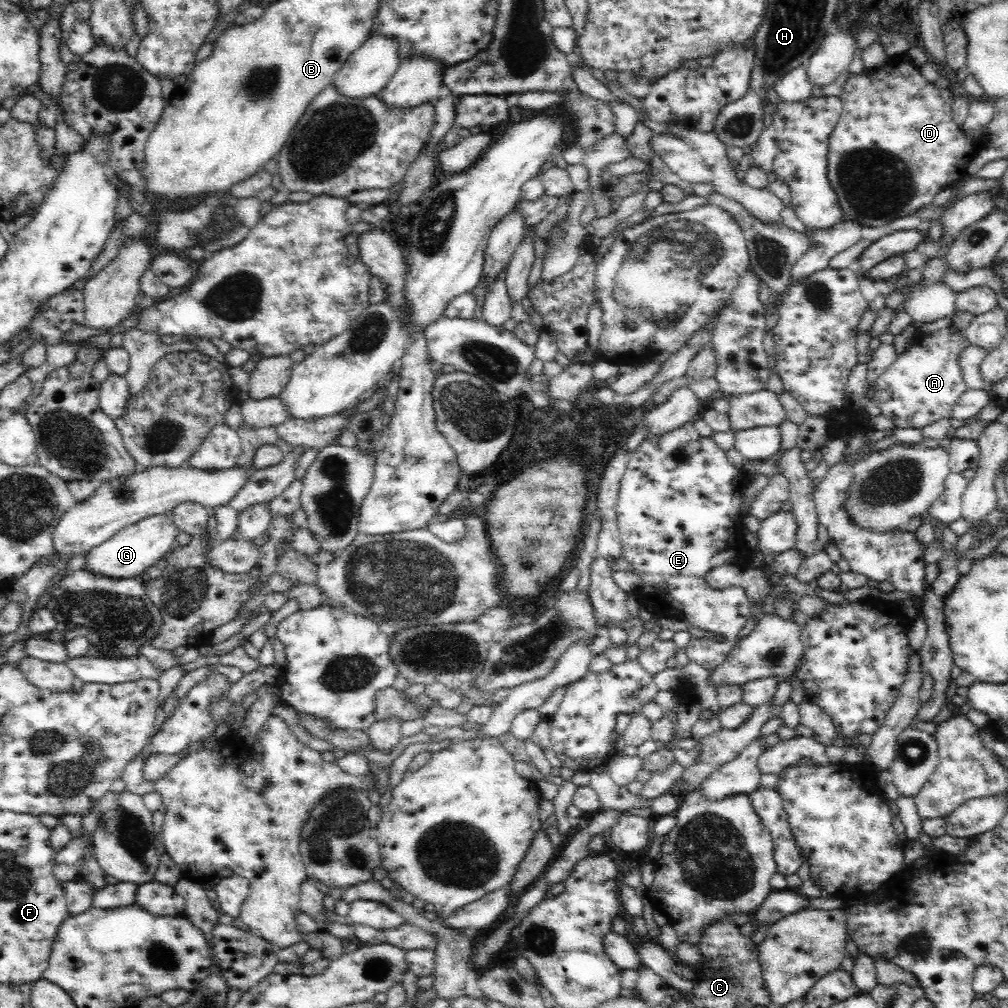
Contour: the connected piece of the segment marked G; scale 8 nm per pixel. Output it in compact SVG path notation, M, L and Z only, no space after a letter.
M172 512L148 516L119 530L112 538L87 552L85 568L93 573L110 578L132 578L142 574L157 560L176 547L175 537L179 531L173 521Z

